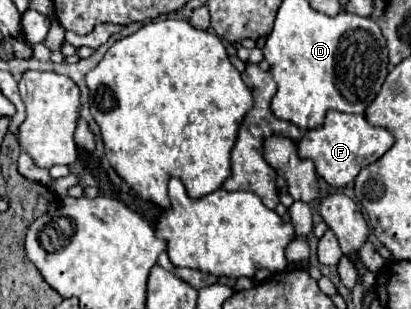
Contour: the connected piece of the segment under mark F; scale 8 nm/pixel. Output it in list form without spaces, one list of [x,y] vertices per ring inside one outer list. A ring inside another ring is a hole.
[[[328,111],[326,121],[320,129],[310,129],[298,141],[298,155],[302,159],[312,159],[316,165],[316,173],[332,187],[344,187],[356,179],[356,175],[370,163],[378,161],[390,147],[394,145],[394,137],[382,129],[370,125],[364,115]]]

